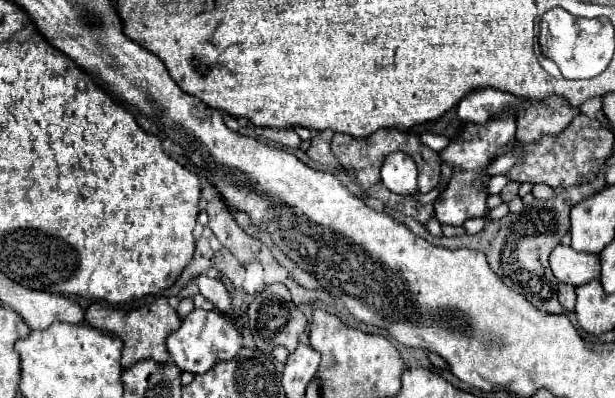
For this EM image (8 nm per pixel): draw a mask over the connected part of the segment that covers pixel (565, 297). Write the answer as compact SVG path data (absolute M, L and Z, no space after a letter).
M559 284L559 302L567 312L571 312L575 308L575 288L567 284Z

